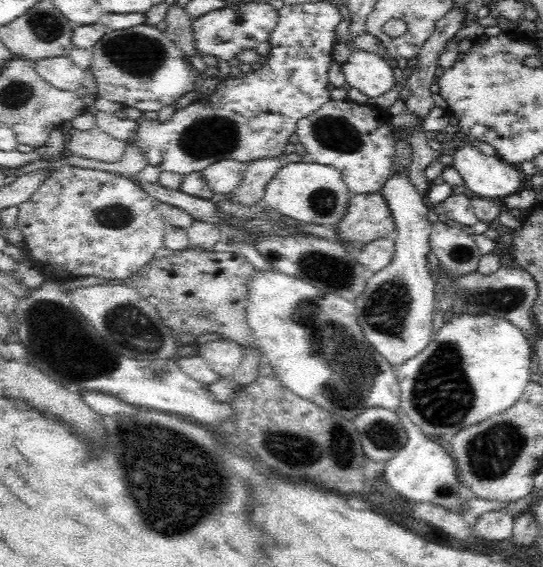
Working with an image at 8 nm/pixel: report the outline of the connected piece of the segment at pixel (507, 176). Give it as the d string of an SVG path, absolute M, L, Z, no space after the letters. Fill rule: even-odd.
M473 142L455 149L452 167L464 179L468 189L482 198L506 197L519 191L523 179L520 169L500 158L485 155Z

